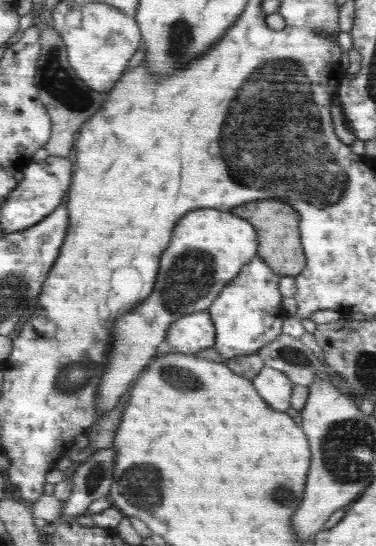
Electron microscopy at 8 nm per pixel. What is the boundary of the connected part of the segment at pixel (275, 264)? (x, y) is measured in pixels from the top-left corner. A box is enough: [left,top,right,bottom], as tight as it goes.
[236,199,307,277]

